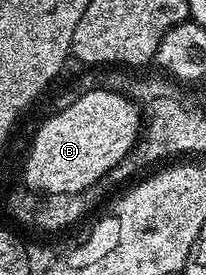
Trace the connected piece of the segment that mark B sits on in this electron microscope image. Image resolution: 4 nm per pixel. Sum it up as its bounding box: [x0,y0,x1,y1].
[23,90,142,195]

